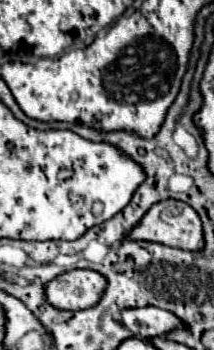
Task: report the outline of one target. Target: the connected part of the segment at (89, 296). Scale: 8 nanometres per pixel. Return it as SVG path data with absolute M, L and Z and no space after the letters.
M71 270L49 280L43 294L59 310L83 310L99 302L105 290L105 278L93 270Z

